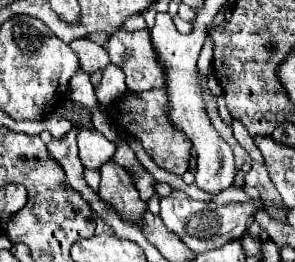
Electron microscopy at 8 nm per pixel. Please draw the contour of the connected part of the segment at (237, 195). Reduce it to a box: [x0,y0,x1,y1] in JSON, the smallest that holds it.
[213,187,264,205]

